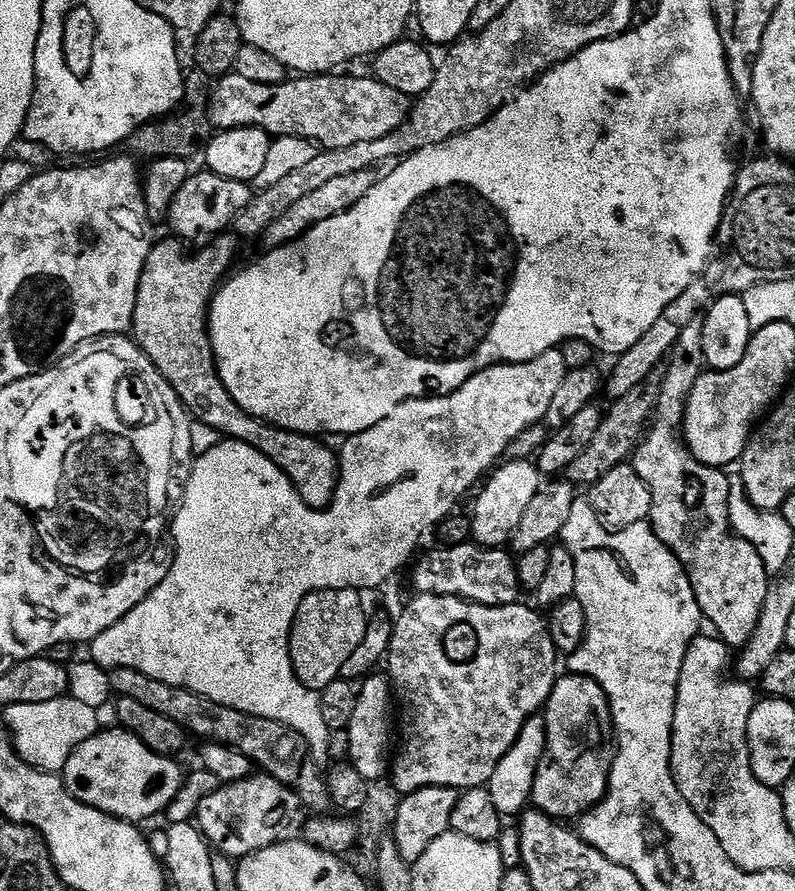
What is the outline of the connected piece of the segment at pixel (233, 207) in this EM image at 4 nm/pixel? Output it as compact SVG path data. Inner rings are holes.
M201 170L197 176L196 173L189 175L186 186L178 190L178 198L174 198L168 211L167 227L172 227L181 236L181 241L216 236L227 224L229 227L235 221L237 214L251 202L253 195L253 189L245 181L222 178L213 172Z

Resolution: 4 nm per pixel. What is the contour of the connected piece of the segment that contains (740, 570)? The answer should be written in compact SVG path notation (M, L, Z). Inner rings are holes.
M697 318L686 326L686 330L682 330L682 334L678 334L678 342L674 342L668 353L667 367L663 369L664 376L660 380L659 419L647 429L630 463L652 495L651 526L657 538L680 560L703 619L717 628L715 631L719 639L729 649L738 650L756 629L768 593L770 574L756 547L741 538L734 528L732 532L732 512L728 509L732 500L729 473L698 462L698 458L688 451L681 433L677 429L675 432L668 421L675 416L677 419L678 410L688 405L688 395L690 390L694 390L694 382L698 382L706 370L703 329L703 319Z

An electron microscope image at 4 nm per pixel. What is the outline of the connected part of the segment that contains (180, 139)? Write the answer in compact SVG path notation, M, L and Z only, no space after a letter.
M185 79L184 99L175 112L150 124L144 124L126 142L126 148L133 157L145 156L145 161L151 162L162 158L182 158L188 160L192 155L199 153L207 145L214 135L214 129L210 122L208 113L208 98L210 95L210 84L207 79L200 80Z

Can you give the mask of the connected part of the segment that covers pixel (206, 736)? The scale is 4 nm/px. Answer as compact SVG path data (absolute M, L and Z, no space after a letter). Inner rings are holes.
M114 668L111 669L110 675L112 677L112 691L117 697L125 696L126 698L134 698L134 702L142 702L142 706L155 710L157 714L163 714L165 718L170 718L170 722L178 722L178 726L182 726L185 733L192 735L193 732L194 735L201 736L201 741L237 748L242 754L246 754L246 758L252 760L253 765L261 773L274 777L289 788L296 795L297 801L303 807L305 804L309 808L307 810L309 813L324 814L332 808L332 799L328 796L328 781L325 773L322 768L320 772L319 766L316 765L319 764L317 757L313 756L306 738L302 734L298 734L298 730L286 726L282 722L274 722L270 718L258 718L246 714L242 710L222 706L202 694L194 694L189 688L175 688L166 682L158 682L158 678L150 678L133 668Z

